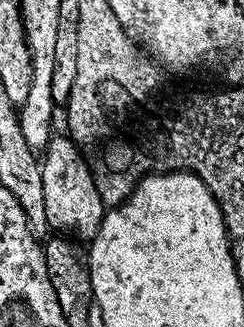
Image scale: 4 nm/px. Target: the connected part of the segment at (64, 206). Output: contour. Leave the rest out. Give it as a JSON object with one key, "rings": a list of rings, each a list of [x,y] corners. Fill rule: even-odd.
{"rings":[[[52,137],[44,149],[40,165],[49,227],[64,234],[77,236],[79,239],[95,239],[96,232],[106,215],[106,205],[102,202],[97,187],[94,186],[92,171],[89,170],[84,156],[71,137]]]}

